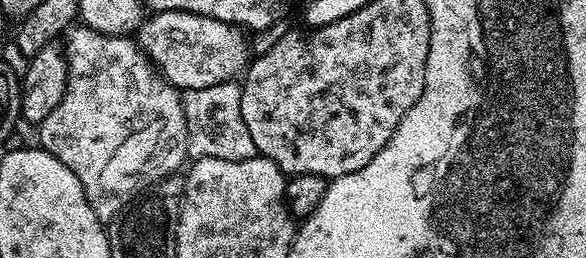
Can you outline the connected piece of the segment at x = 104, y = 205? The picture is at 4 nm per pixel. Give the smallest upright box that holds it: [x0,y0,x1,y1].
[37,27,188,222]

